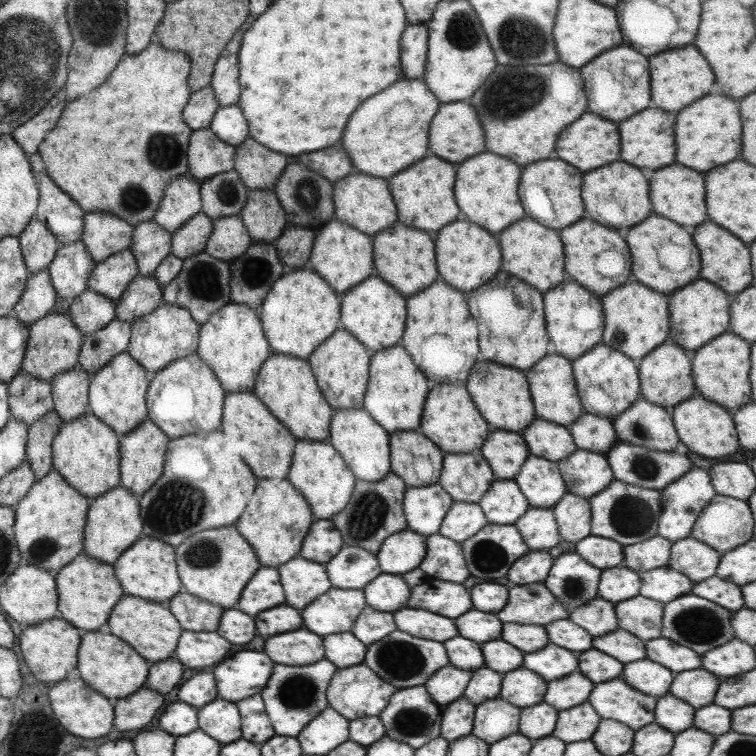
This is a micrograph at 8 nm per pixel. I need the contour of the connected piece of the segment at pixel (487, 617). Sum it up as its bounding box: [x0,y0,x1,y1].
[453,610,501,643]

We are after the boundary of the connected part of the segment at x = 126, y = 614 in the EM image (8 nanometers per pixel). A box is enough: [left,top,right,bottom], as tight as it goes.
[105,594,182,663]

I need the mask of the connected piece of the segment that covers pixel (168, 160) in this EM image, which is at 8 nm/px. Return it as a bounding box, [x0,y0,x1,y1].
[37,41,192,227]

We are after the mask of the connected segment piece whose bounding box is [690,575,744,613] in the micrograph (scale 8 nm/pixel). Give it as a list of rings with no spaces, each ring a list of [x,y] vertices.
[[[715,575],[693,584],[690,594],[713,602],[731,613],[744,607],[740,587]]]

